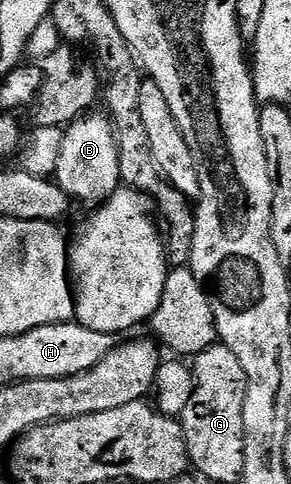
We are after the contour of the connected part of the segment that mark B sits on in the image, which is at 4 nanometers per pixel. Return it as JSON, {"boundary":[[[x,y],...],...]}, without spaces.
{"boundary":[[[93,115],[74,119],[73,123],[64,129],[65,137],[59,152],[55,183],[74,201],[86,200],[87,203],[96,205],[108,200],[109,195],[117,191],[121,184],[121,150],[117,147],[114,125],[104,115]]]}

